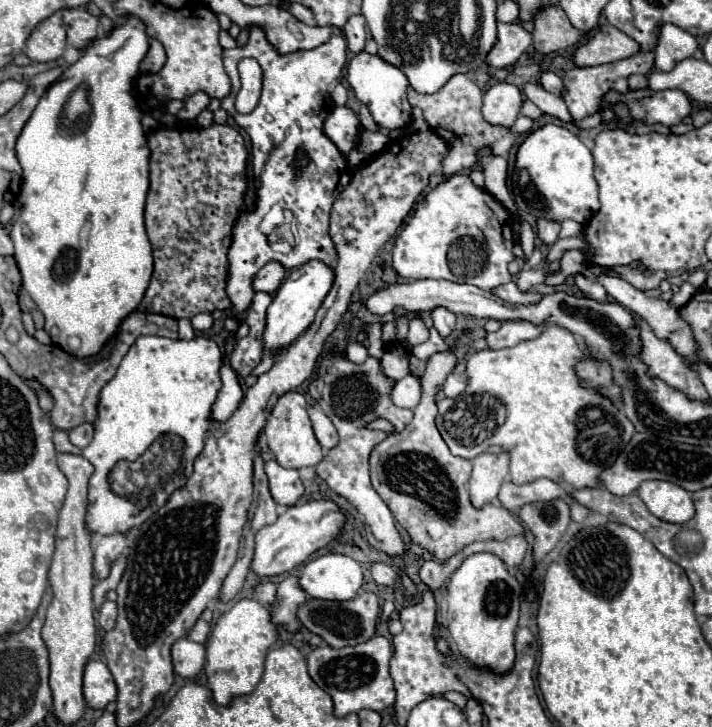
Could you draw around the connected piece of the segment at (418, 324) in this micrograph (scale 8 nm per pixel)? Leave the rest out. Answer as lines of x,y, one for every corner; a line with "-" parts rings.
413,317
413,319
409,321
407,341
409,341
411,345
419,345
419,343
423,343
423,341
427,341
427,339
429,339
429,329
425,327
423,319
421,319
421,317

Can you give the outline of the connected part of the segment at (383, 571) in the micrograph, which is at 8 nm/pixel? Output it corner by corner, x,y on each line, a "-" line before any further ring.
375,563
371,567
371,573
373,573
373,581
377,585
385,585
385,587
393,587
395,581
397,581
397,573
393,571
393,567
385,565
385,563

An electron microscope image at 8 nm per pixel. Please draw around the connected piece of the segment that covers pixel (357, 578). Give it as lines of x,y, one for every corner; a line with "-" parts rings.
329,553
309,561
301,569
299,583
309,597
349,601
363,585
363,571
355,559

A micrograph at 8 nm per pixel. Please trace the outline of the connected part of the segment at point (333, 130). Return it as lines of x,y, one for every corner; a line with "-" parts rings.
335,107
325,121
325,135
339,145
339,151
347,155
357,141
359,135
359,121
357,115
349,107

